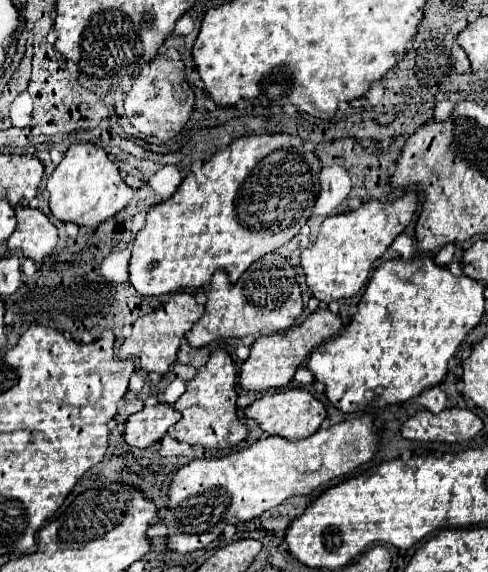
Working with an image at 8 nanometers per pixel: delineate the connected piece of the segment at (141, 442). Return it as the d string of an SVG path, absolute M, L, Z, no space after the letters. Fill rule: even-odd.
M158 403L154 407L144 407L142 411L134 413L126 421L124 441L130 447L144 449L144 447L148 447L156 441L162 441L168 427L174 425L178 419L180 419L180 413L168 403Z

